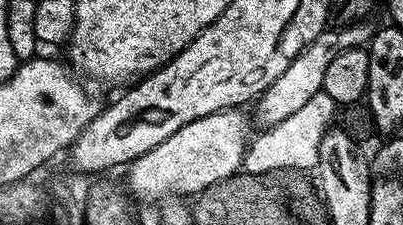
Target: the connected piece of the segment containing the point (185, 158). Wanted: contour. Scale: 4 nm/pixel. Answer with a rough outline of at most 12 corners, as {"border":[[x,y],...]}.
{"border":[[238,109],[200,117],[125,172],[142,201],[194,197],[237,175]]}

